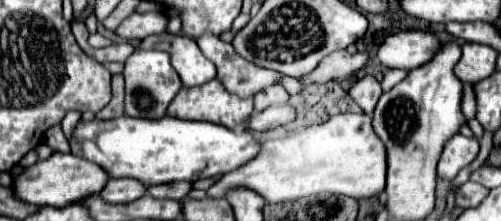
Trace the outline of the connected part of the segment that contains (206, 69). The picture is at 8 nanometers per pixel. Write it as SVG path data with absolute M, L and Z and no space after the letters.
M157 34L147 36L139 46L143 48L157 48L165 50L171 56L171 64L175 72L179 74L183 86L201 86L217 76L215 64L207 60L207 56L199 50L197 42L193 38L187 38L183 34Z

